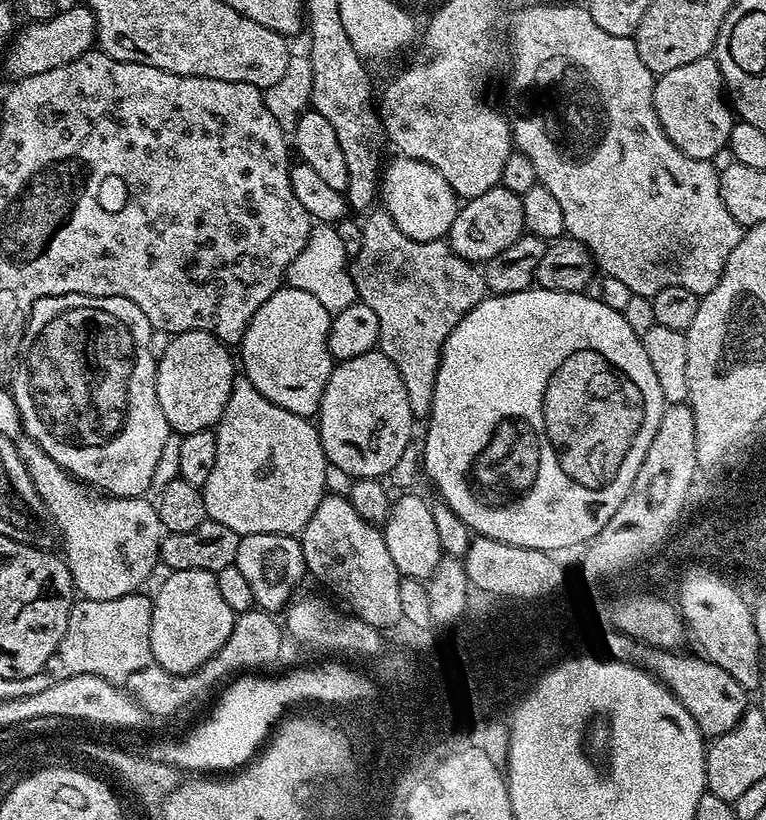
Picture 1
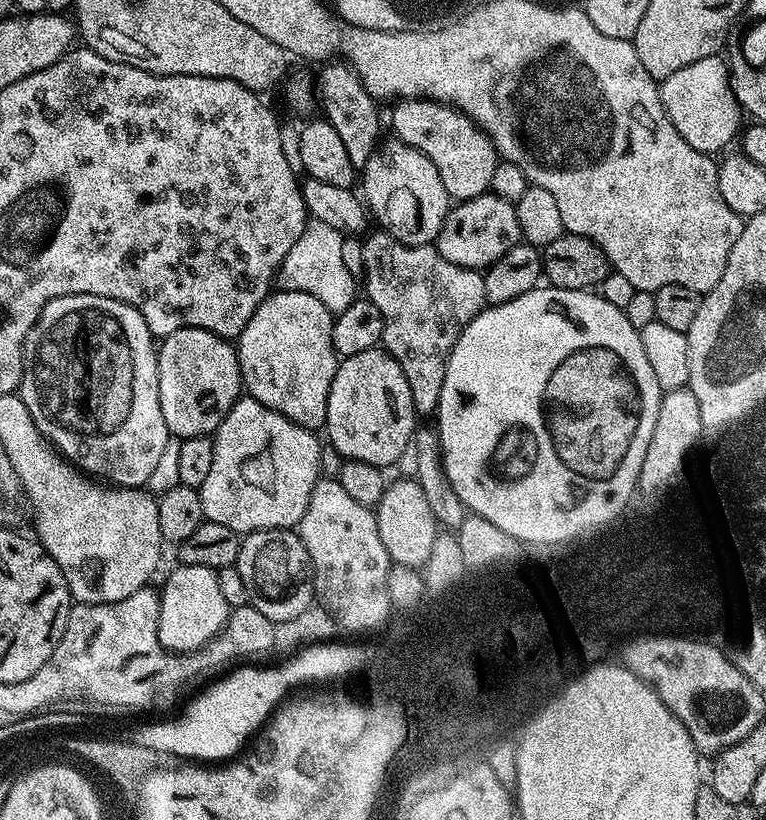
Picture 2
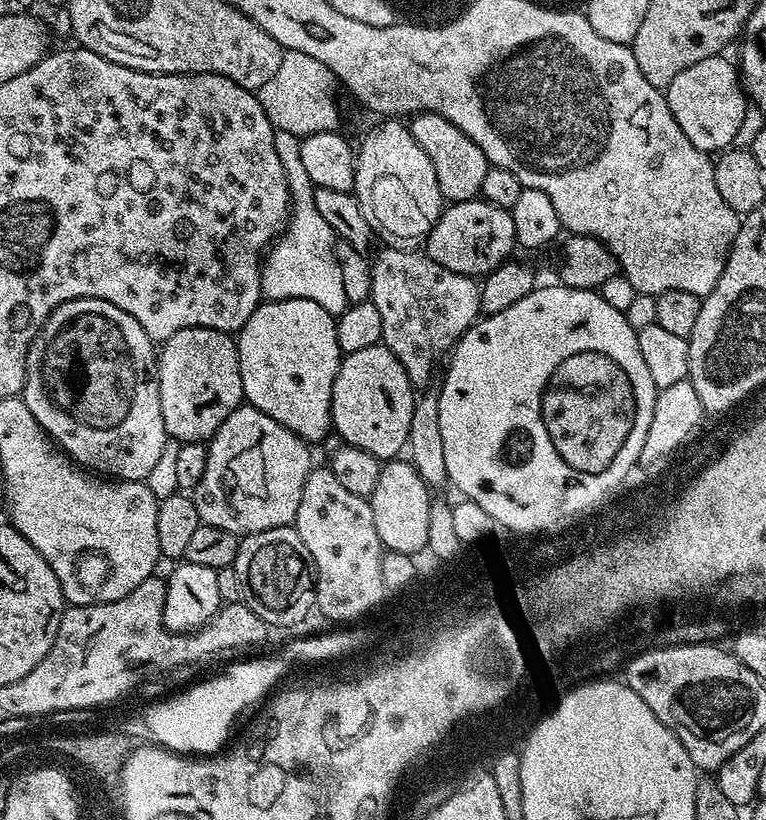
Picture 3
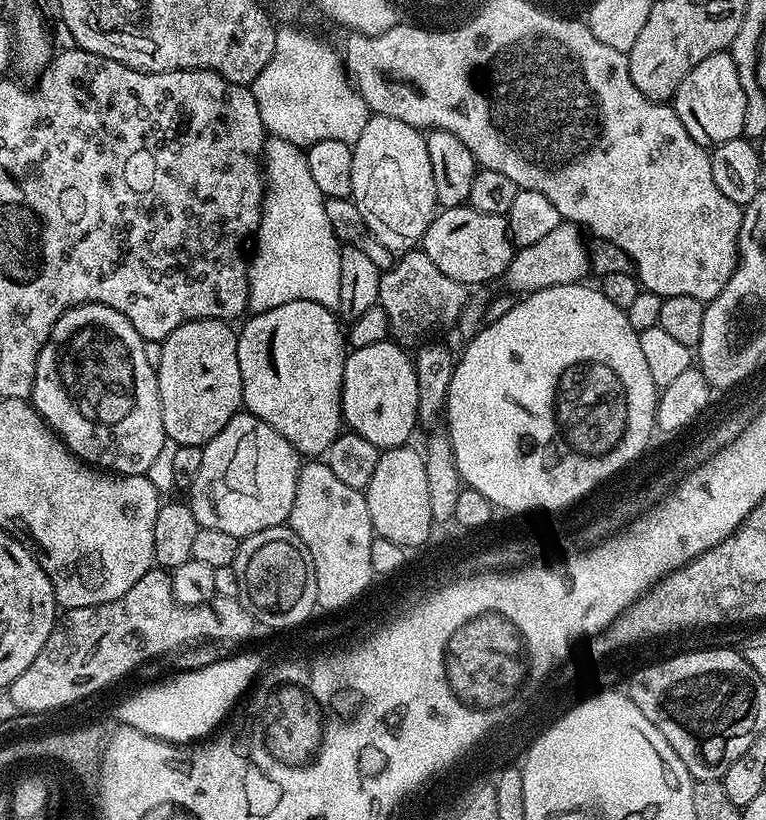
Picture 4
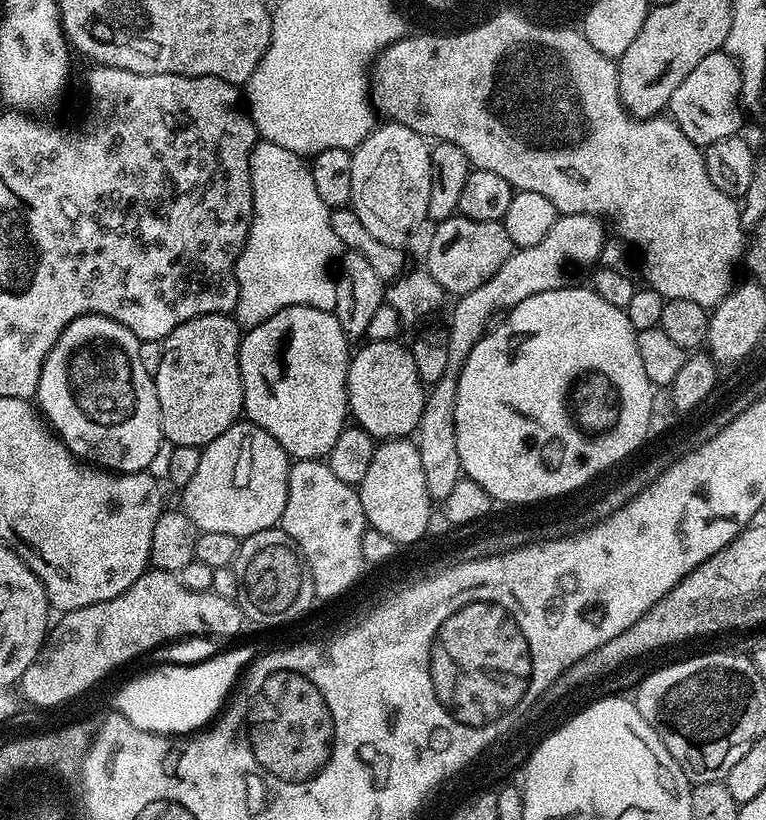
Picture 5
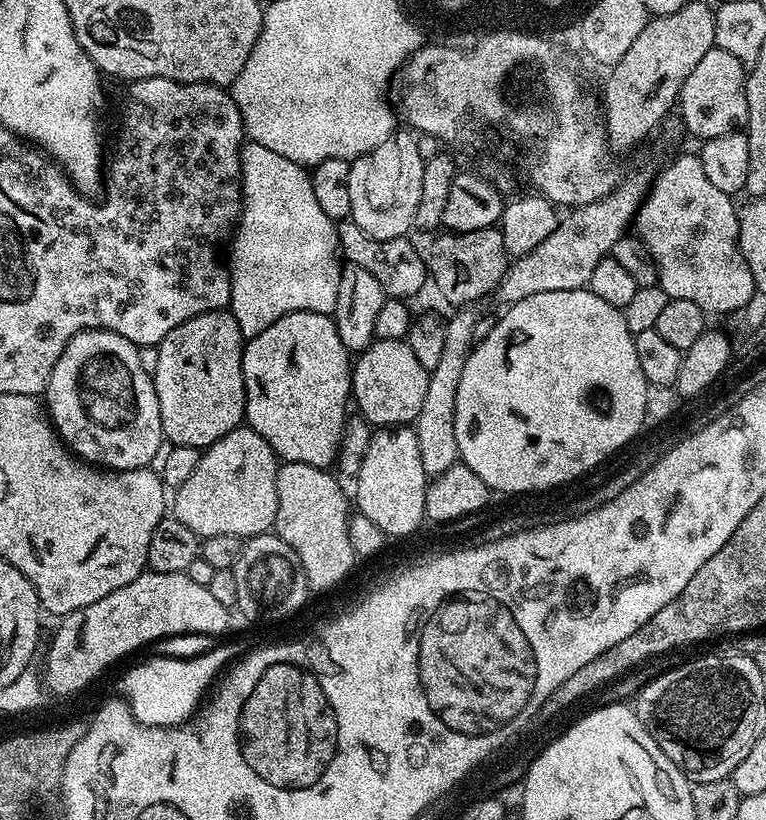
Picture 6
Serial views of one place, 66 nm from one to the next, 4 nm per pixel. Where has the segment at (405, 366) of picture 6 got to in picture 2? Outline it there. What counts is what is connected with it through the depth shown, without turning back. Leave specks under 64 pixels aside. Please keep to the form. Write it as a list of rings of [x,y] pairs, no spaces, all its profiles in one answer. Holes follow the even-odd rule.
[[[383,347],[362,350],[362,354],[343,357],[337,363],[334,382],[330,382],[324,428],[328,432],[327,443],[332,444],[340,457],[345,461],[357,460],[381,470],[387,469],[387,464],[394,463],[403,452],[409,451],[417,427],[418,415],[411,402],[409,383],[398,362]]]

